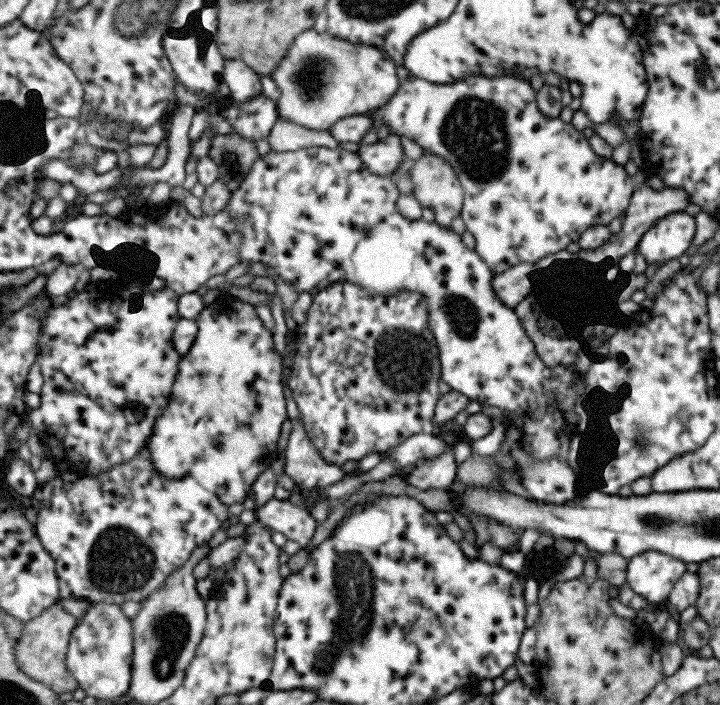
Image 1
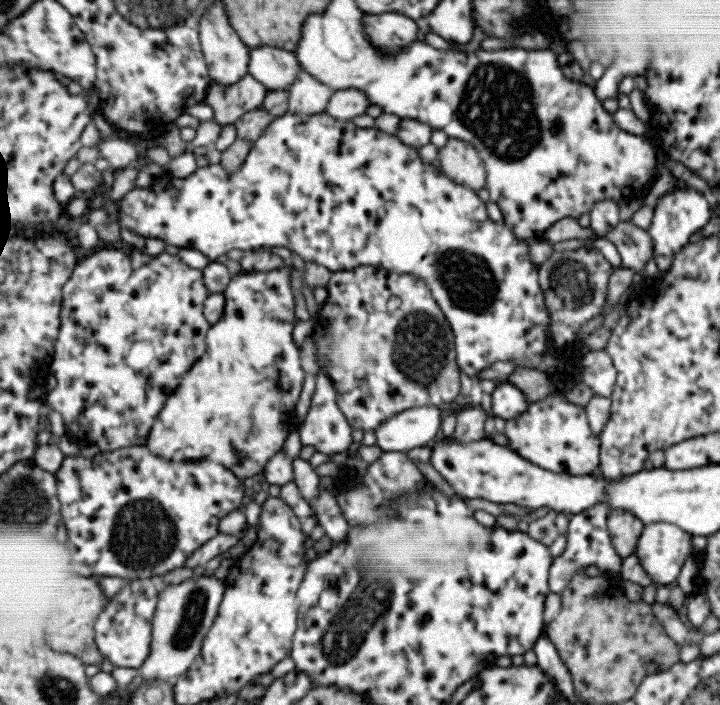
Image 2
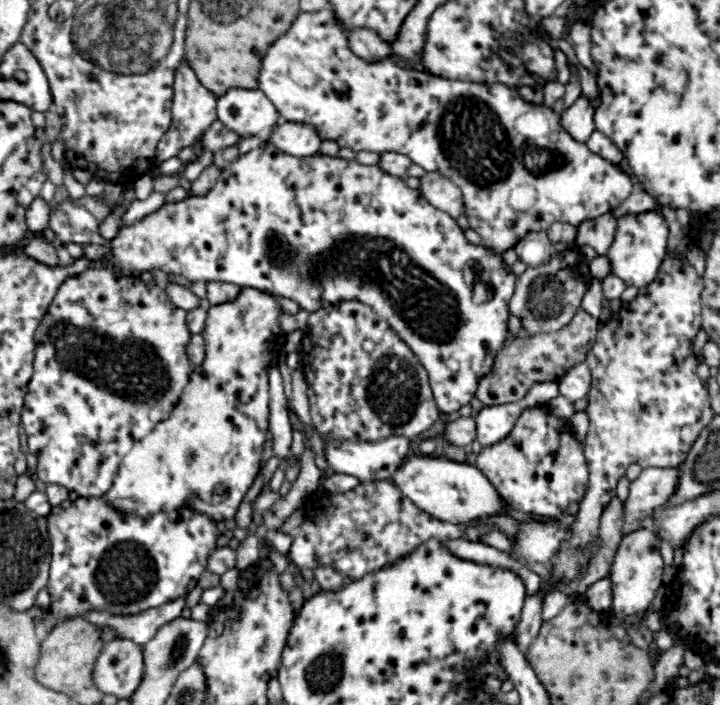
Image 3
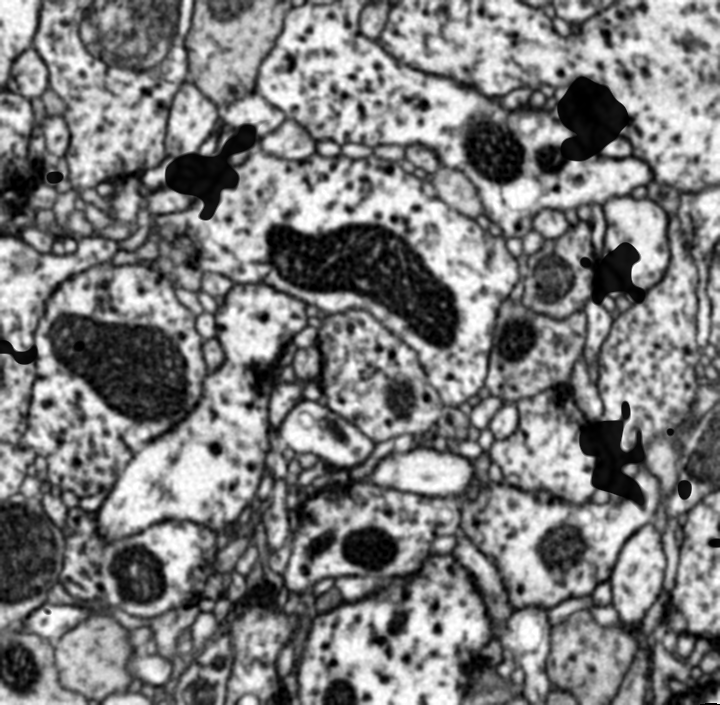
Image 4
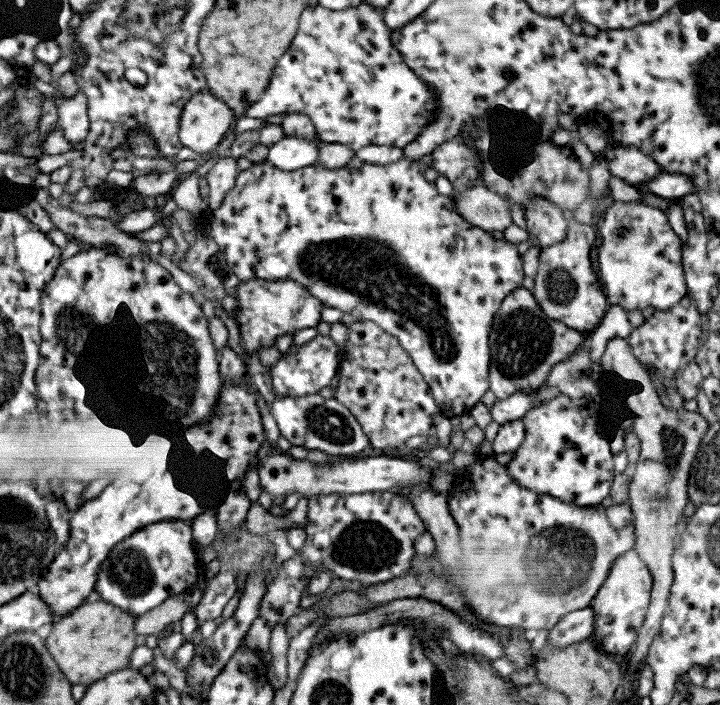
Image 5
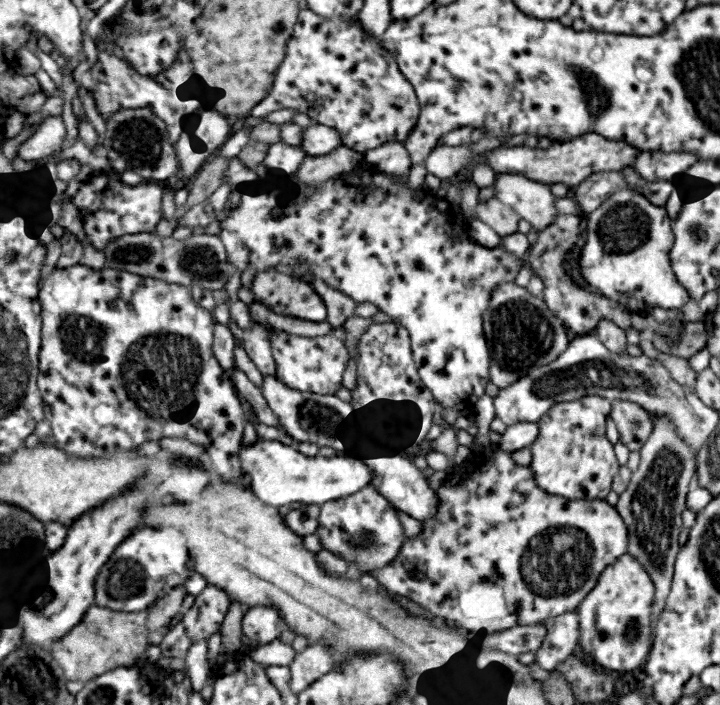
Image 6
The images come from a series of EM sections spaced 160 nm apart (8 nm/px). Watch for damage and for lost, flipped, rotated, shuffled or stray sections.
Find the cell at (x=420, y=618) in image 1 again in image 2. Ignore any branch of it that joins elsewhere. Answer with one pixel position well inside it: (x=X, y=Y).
(x=430, y=598)

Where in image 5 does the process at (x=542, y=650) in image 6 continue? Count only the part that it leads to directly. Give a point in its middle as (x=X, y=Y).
(x=577, y=625)

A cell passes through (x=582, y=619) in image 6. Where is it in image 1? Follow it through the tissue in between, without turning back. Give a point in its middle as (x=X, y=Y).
(x=652, y=576)

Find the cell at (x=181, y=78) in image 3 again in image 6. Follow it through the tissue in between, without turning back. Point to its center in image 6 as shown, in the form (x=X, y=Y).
(x=207, y=130)

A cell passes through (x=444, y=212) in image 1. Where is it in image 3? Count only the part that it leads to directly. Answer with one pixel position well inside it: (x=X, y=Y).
(x=439, y=191)

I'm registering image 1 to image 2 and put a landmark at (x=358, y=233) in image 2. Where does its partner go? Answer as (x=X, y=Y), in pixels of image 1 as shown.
(x=340, y=260)

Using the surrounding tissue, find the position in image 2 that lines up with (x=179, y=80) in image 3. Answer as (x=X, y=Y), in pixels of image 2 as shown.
(x=216, y=44)

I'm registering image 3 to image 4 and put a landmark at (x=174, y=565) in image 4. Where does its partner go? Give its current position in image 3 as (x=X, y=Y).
(x=166, y=567)

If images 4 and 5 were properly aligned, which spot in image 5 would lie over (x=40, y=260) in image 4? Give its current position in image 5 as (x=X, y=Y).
(x=48, y=246)

